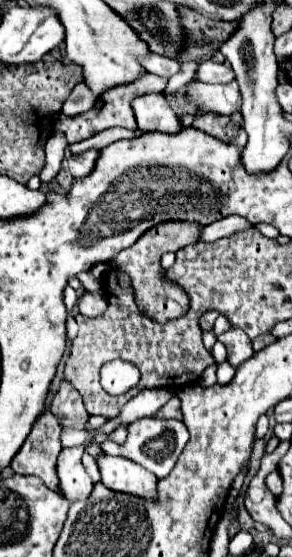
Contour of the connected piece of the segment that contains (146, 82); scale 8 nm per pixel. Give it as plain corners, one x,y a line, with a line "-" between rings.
147,75
143,79
139,79
139,83
135,81
133,85
127,85
127,87
117,87
117,89
111,89
109,93
103,93
91,111
87,113
81,113
77,117
67,117
63,113
59,113
53,121
53,127
55,131
61,131
69,143
75,143
75,141
83,141
87,137
93,137
95,133
103,131
103,129
109,129
109,127
125,127
125,129
137,129
137,123
135,123
135,117
133,117
133,107
131,107
131,101
133,97
137,97
138,94
147,92
157,93
157,91
163,91
167,85
167,79
159,77
159,75

